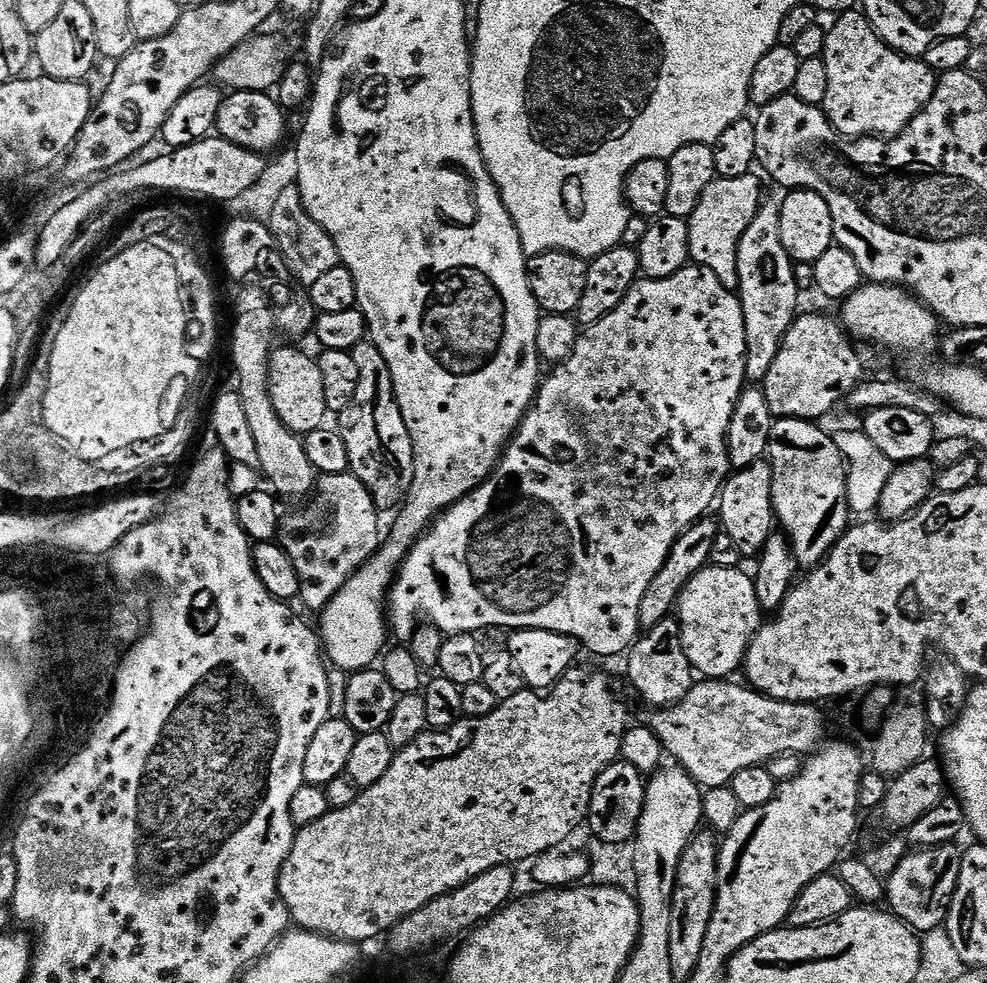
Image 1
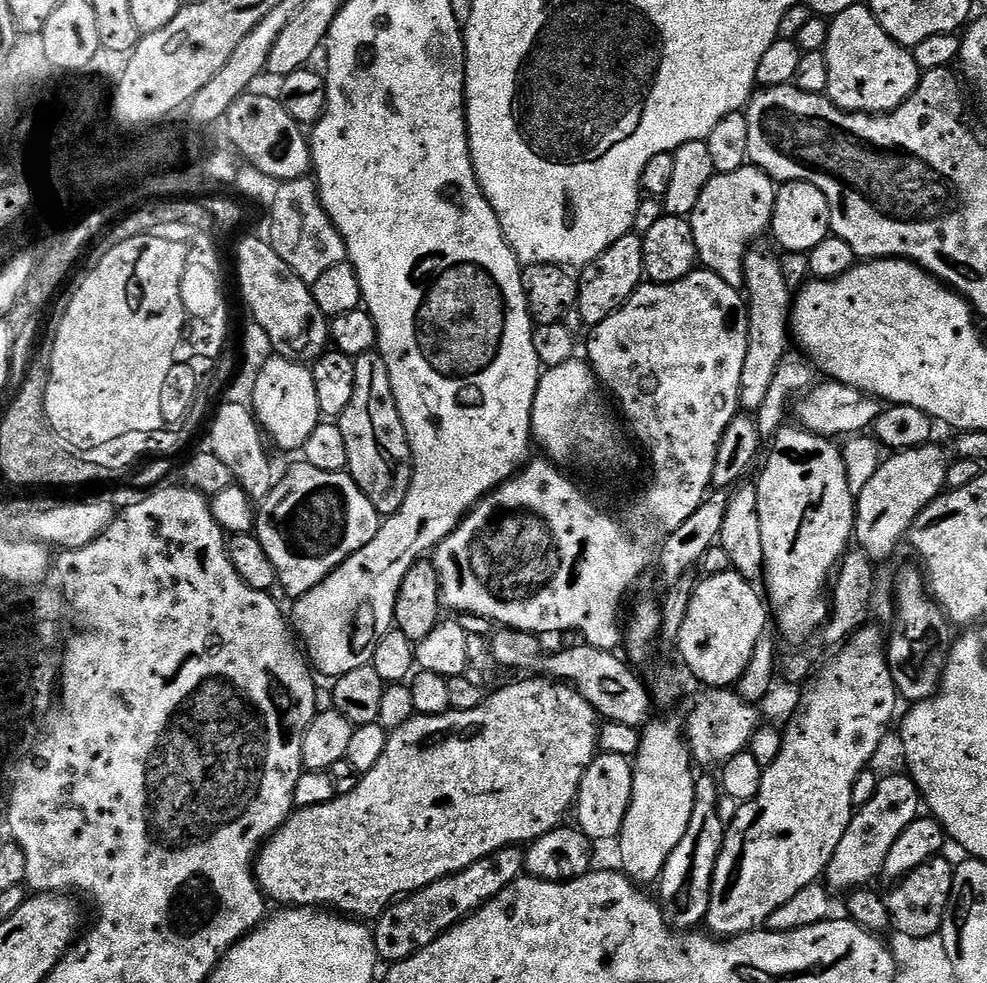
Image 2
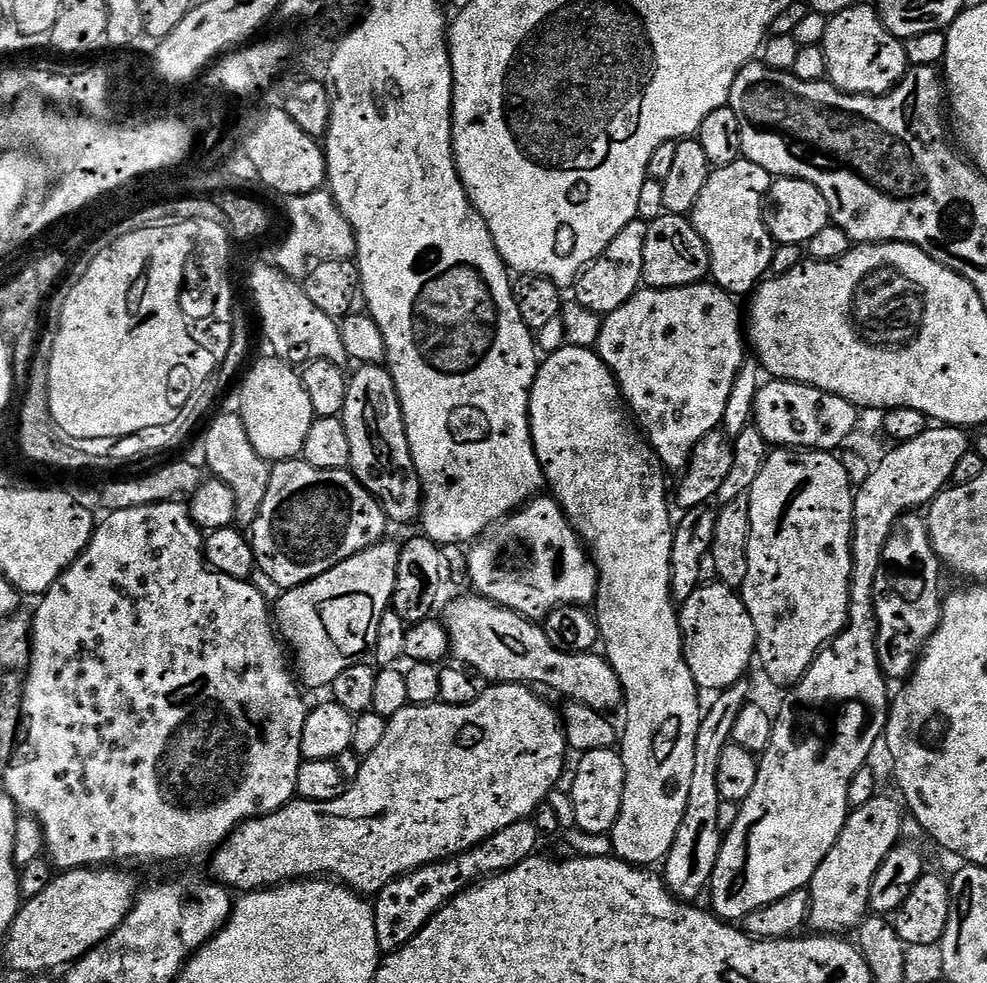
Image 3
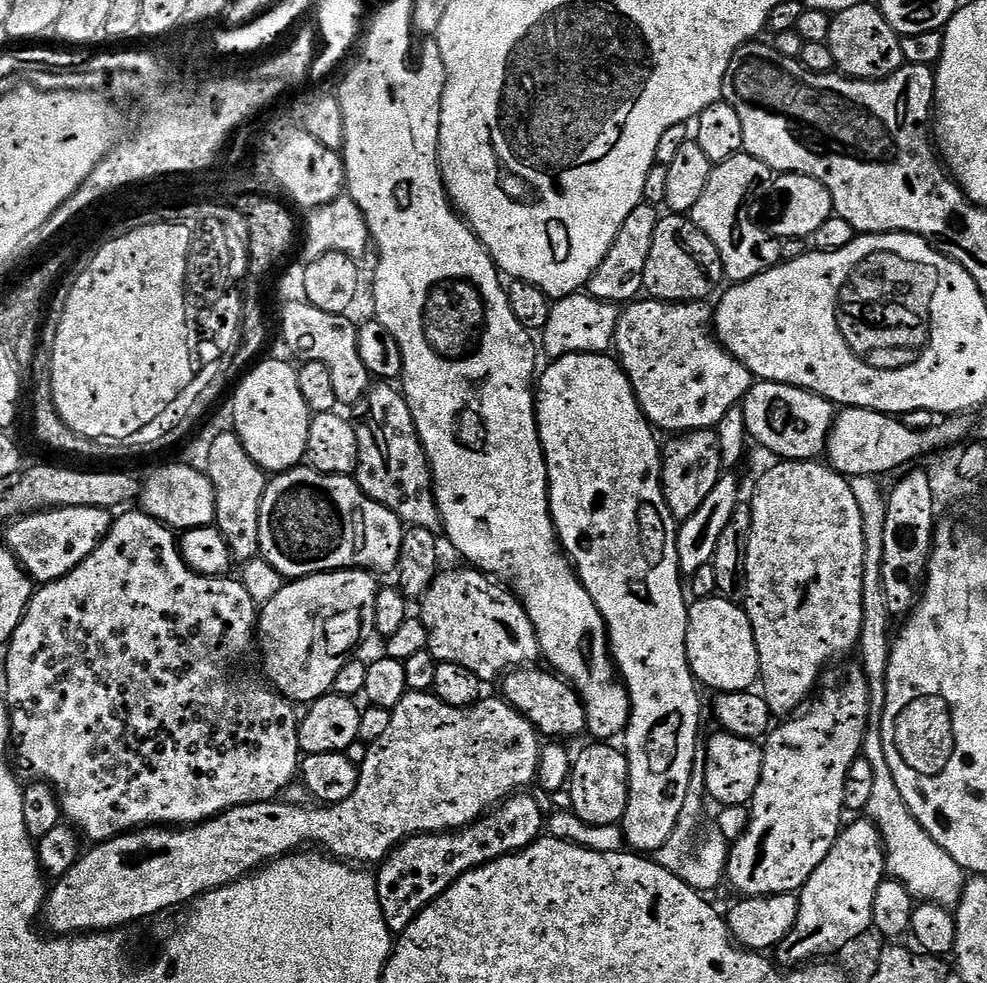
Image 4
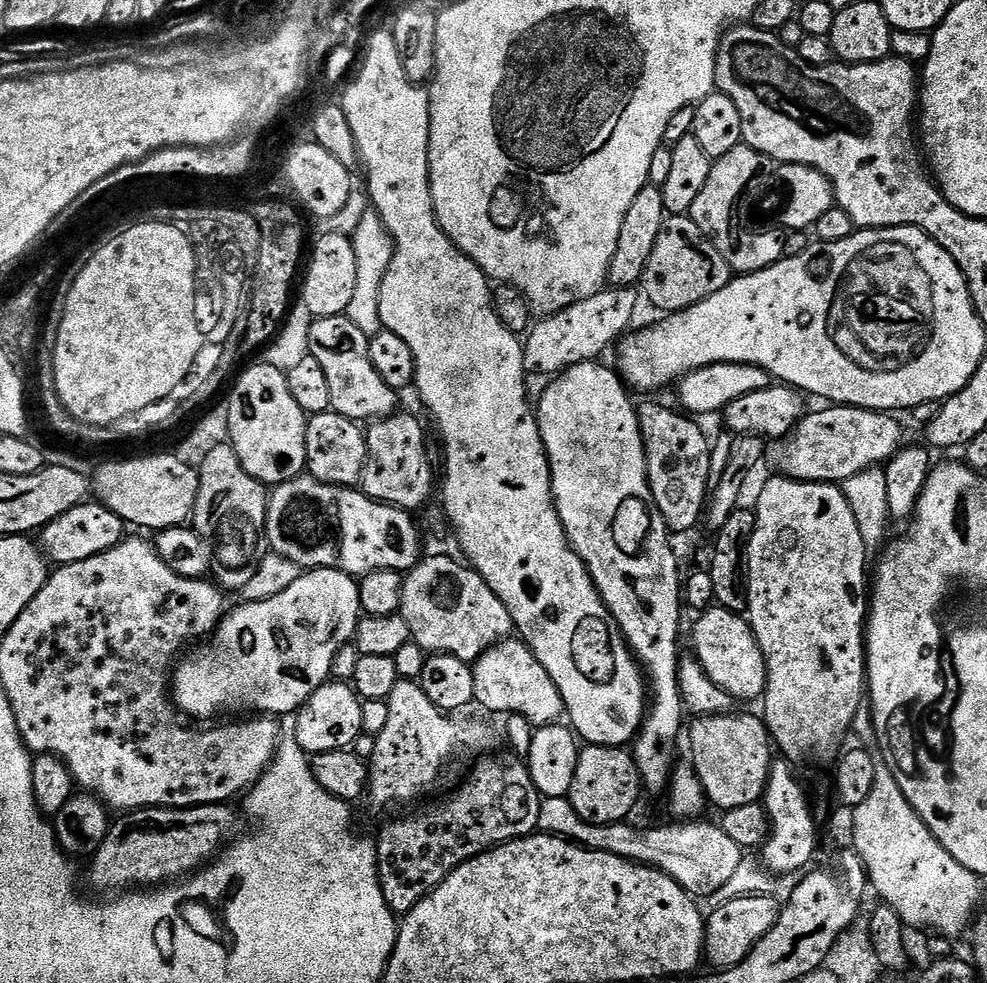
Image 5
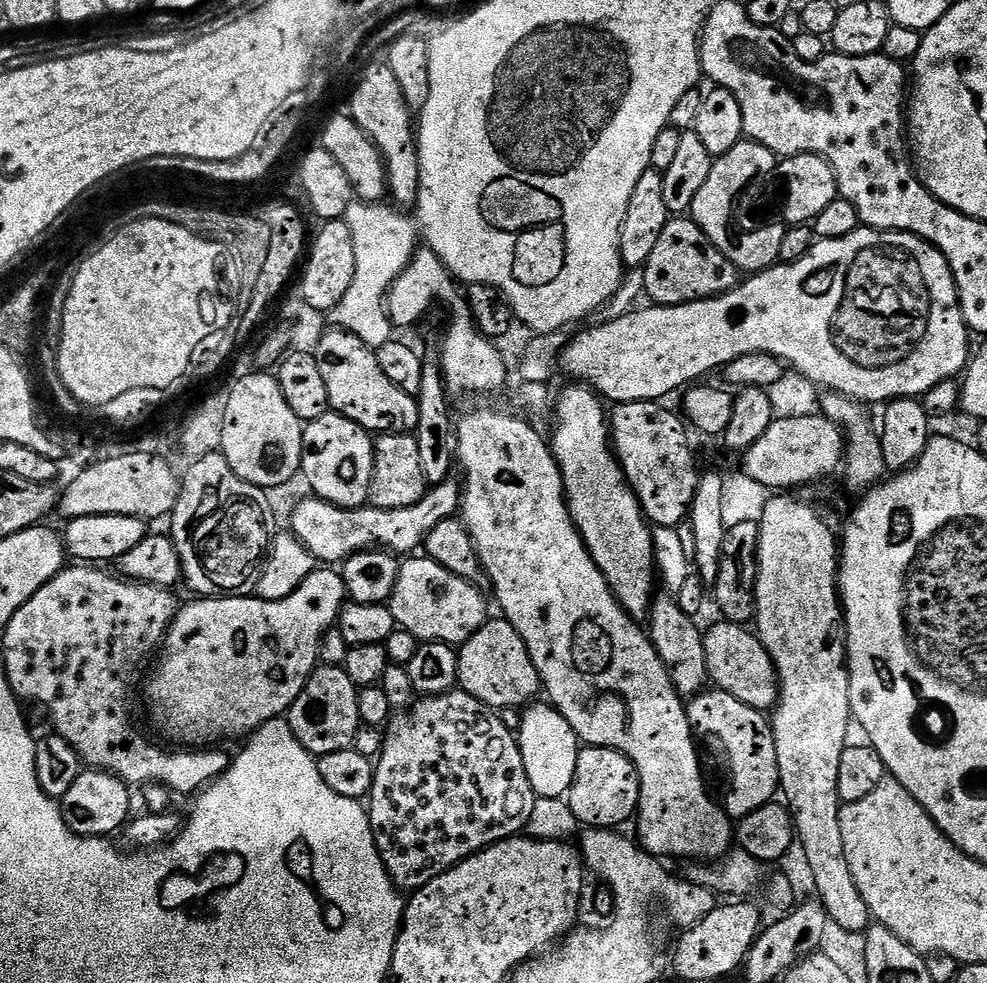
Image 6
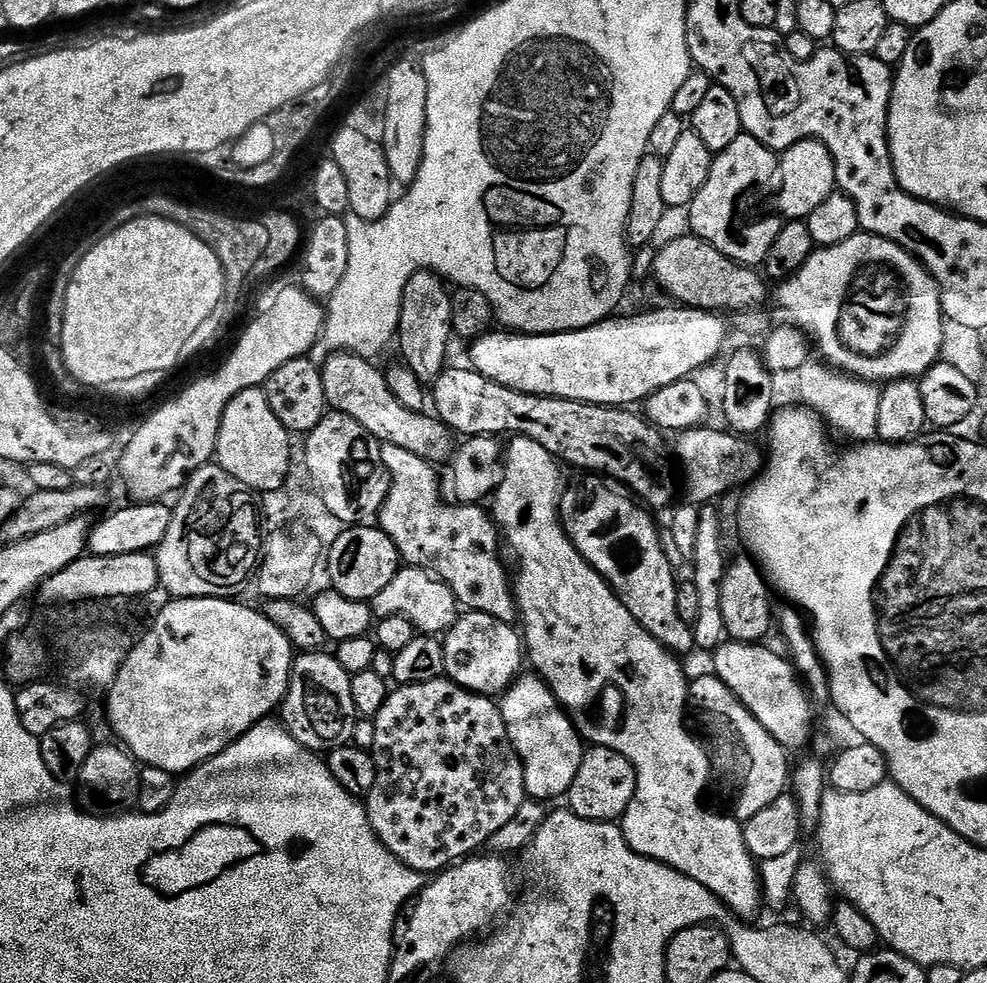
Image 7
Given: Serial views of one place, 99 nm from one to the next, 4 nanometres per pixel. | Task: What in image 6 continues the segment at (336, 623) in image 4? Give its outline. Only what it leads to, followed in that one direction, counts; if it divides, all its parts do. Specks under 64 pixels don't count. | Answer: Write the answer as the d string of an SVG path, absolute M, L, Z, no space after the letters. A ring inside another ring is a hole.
M328 566L317 567L309 574L304 582L292 594L281 601L264 601L251 596L221 596L219 598L192 598L188 605L181 607L177 611L176 617L168 628L168 633L164 635L162 651L155 661L156 669L152 672L152 677L148 680L148 712L152 715L152 720L169 736L172 740L177 740L177 745L191 746L196 750L204 750L209 746L216 746L219 740L236 740L247 737L264 725L268 720L281 719L291 708L306 682L312 677L312 673L318 667L320 660L320 641L328 633L329 628L339 621L340 609L346 603L346 593L344 591L344 577L339 571Z

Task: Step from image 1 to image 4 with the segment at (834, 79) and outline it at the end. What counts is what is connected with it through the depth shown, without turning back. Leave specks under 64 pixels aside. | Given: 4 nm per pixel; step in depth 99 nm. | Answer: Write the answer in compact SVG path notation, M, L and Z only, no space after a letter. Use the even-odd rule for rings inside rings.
M872 2L835 13L826 43L830 54L834 54L836 68L854 80L884 80L905 65L900 36Z

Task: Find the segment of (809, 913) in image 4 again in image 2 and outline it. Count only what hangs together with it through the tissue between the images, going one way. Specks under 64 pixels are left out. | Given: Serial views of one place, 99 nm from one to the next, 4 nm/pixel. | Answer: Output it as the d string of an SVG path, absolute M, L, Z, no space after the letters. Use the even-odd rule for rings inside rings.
M911 775L884 776L868 804L859 807L852 815L850 826L838 844L834 858L828 863L827 885L833 890L845 892L869 885L874 876L879 877L883 864L894 842L908 826L919 818L922 810L920 788Z

